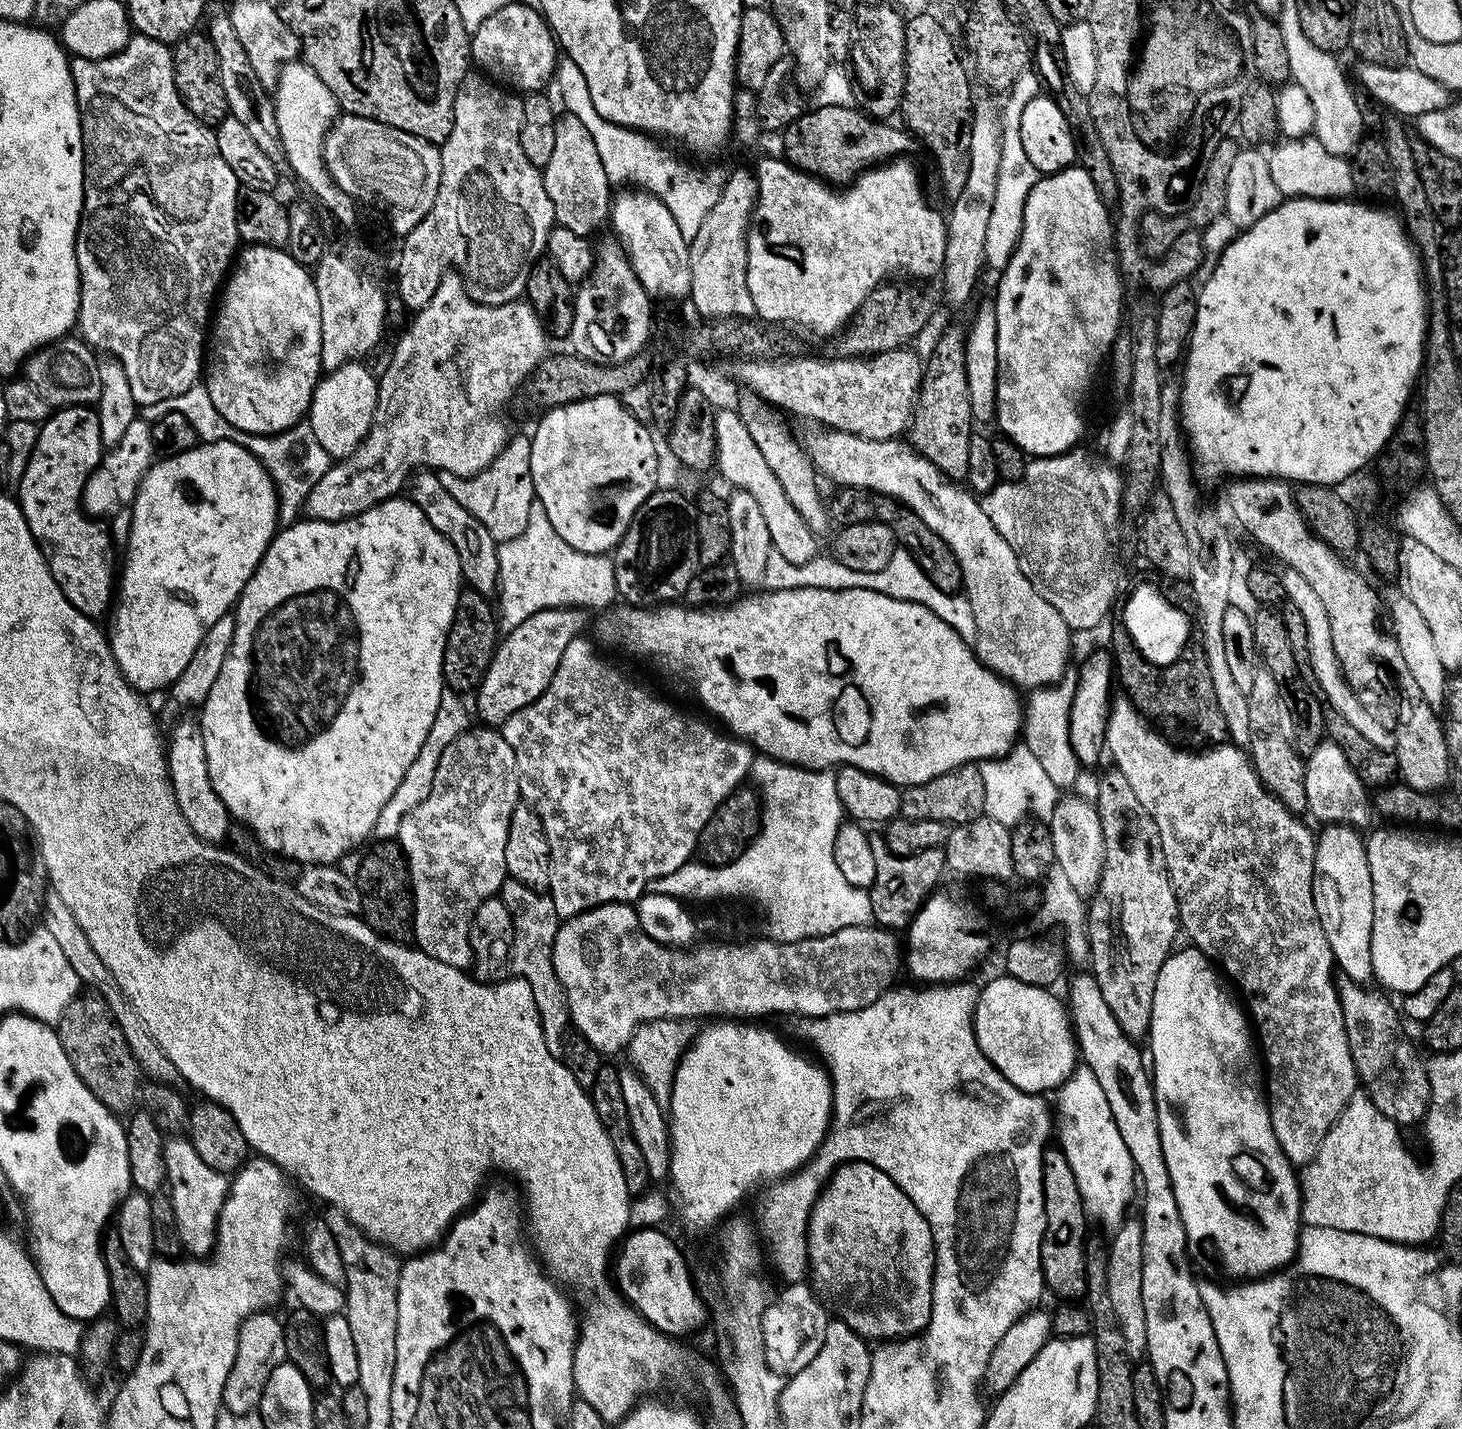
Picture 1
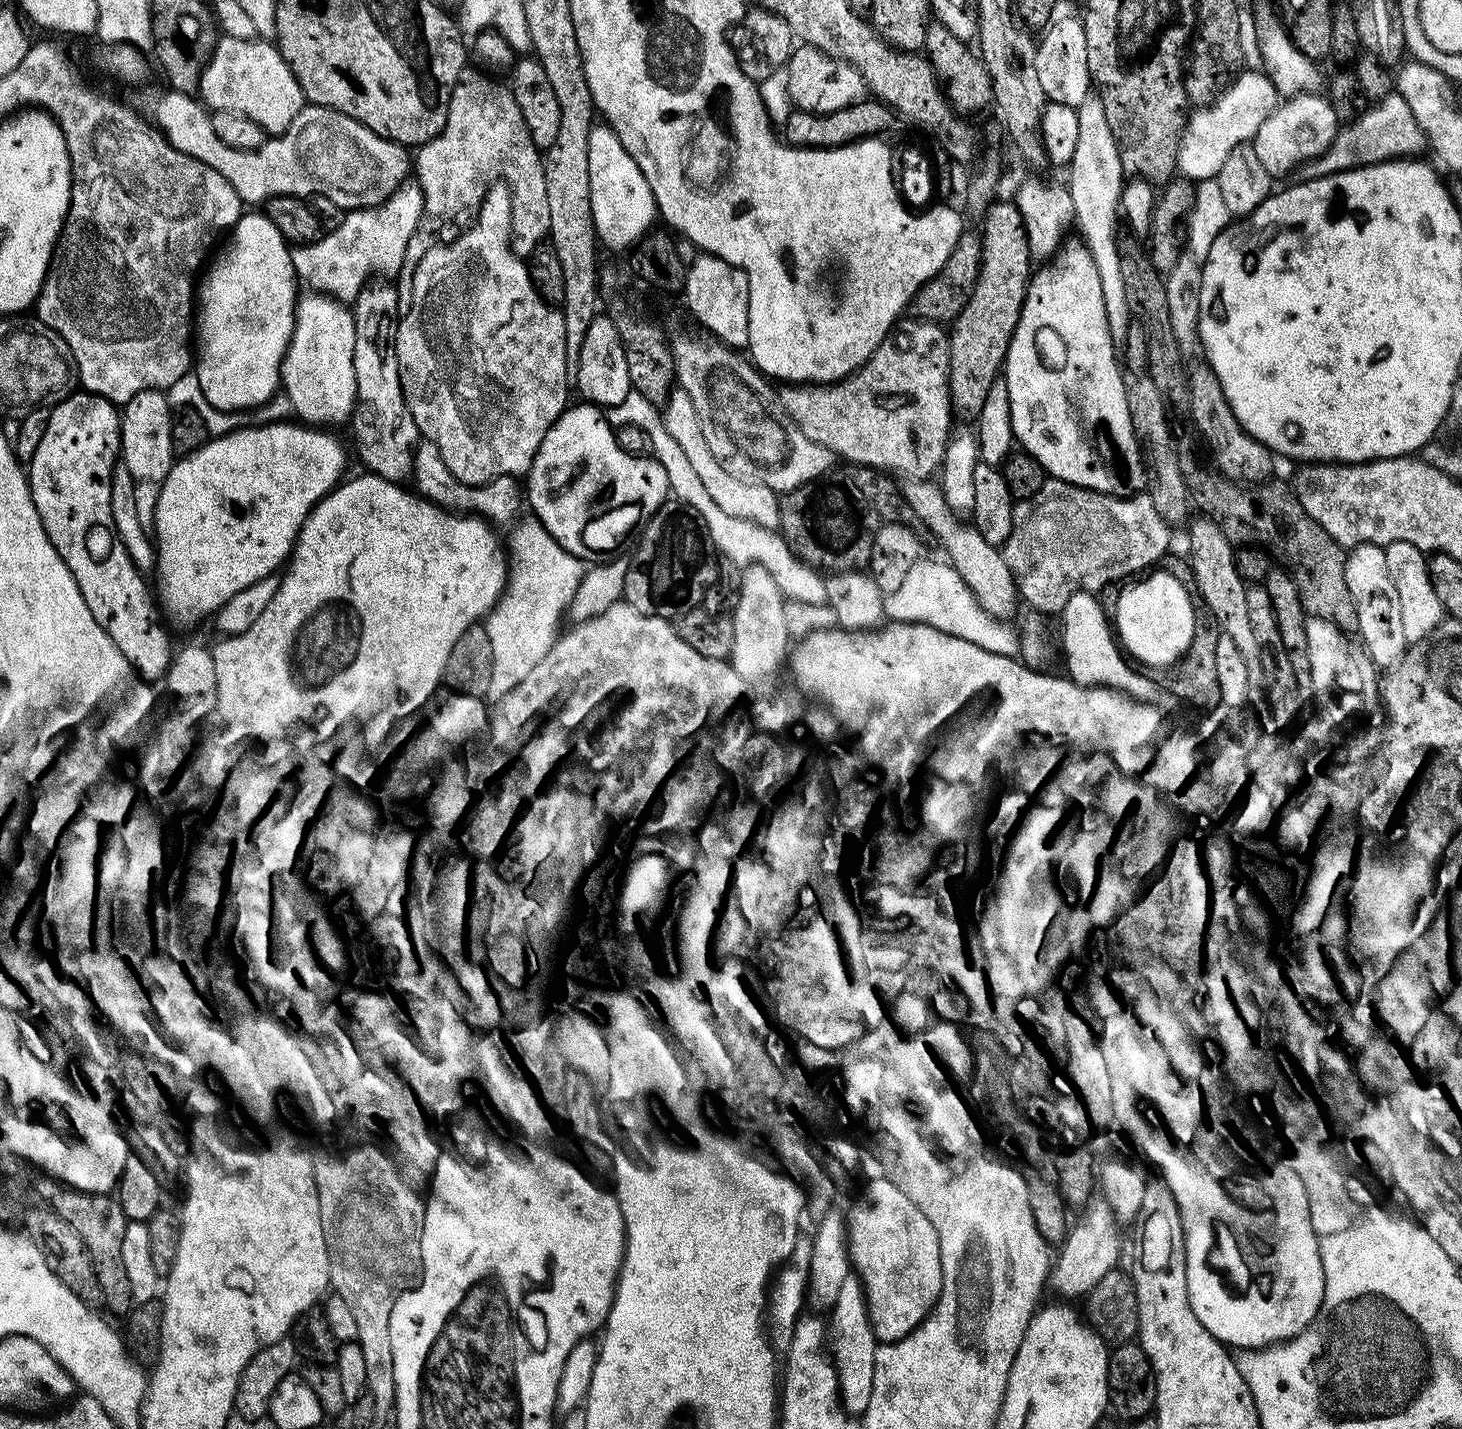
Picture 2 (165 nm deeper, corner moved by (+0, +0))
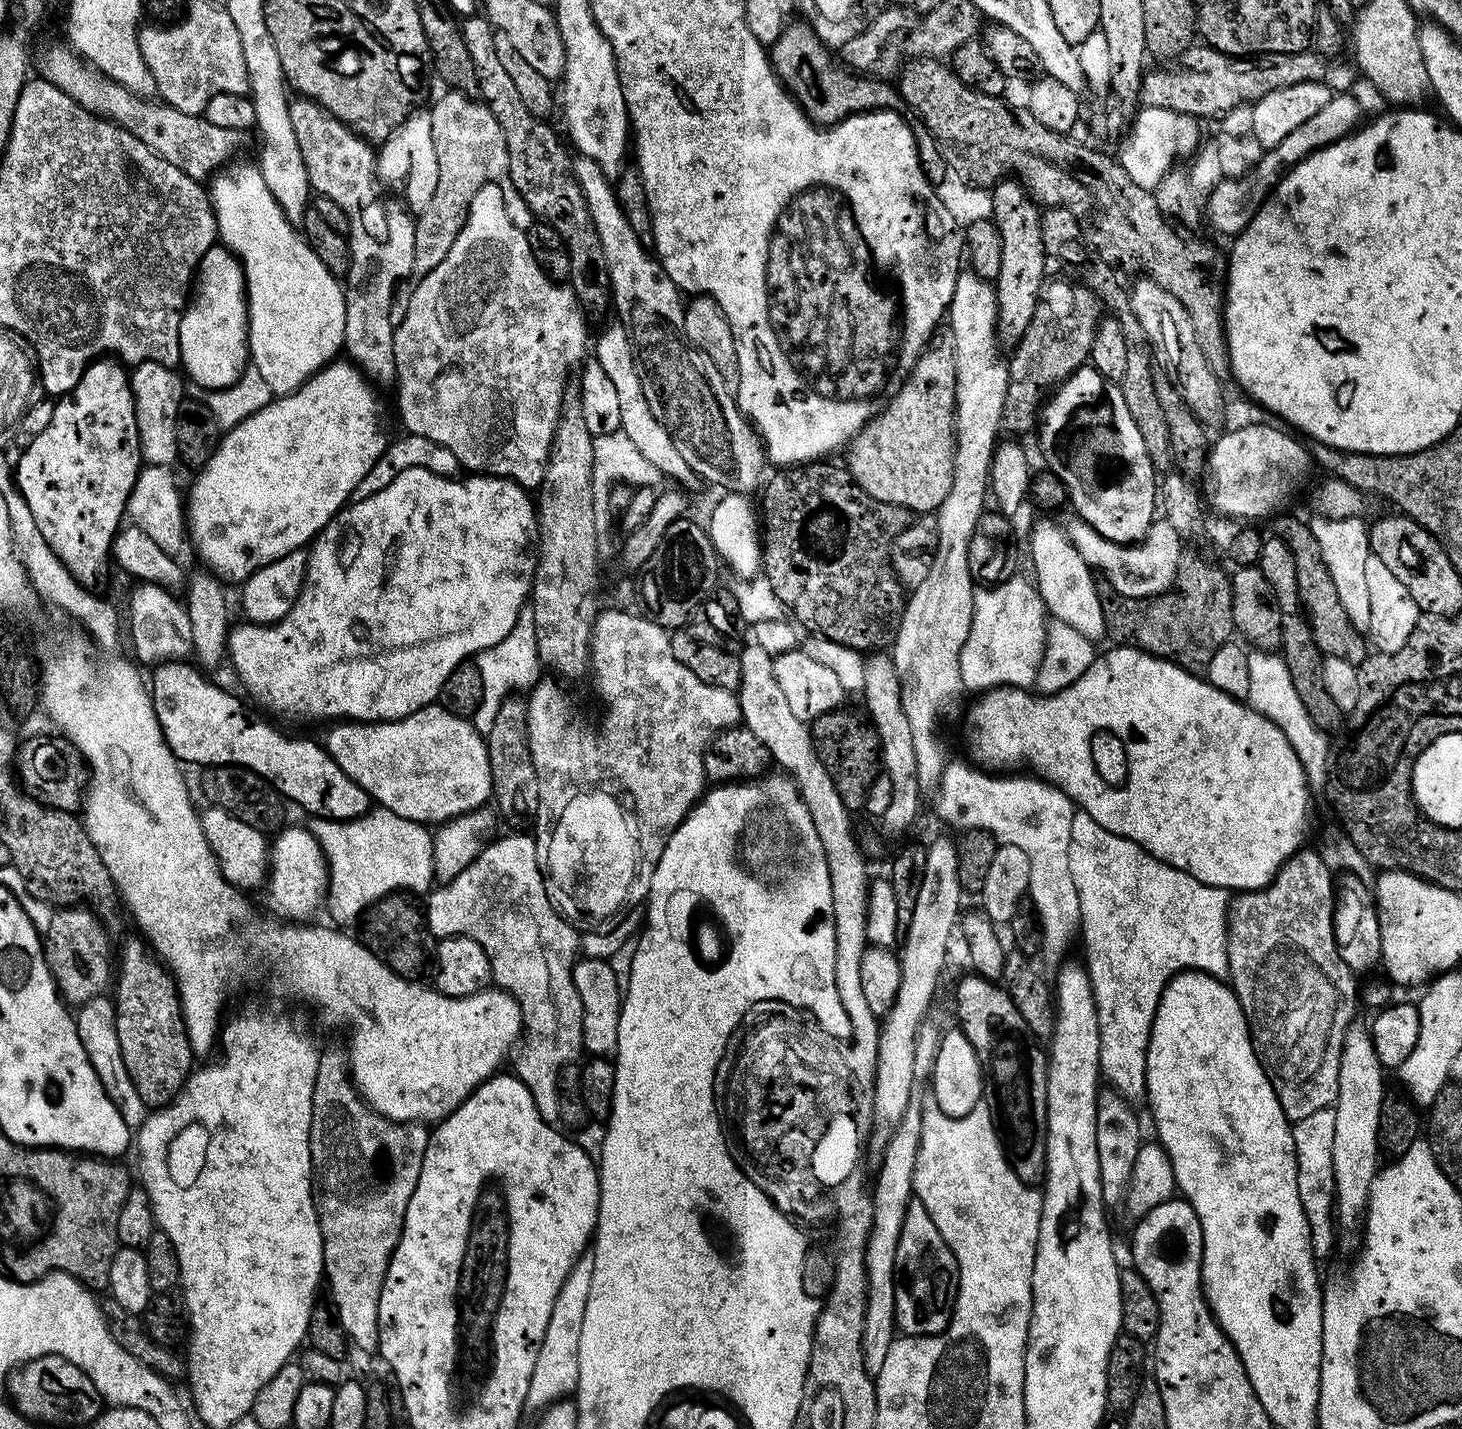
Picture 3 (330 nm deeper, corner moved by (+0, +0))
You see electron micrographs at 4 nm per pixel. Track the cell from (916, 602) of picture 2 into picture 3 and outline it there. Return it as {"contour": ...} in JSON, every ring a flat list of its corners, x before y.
{"contour":[[1015,574,1000,584,980,586,972,594,972,625,960,651,964,688,1027,688,1036,683,1038,666,1048,641,1050,613,1035,583]]}

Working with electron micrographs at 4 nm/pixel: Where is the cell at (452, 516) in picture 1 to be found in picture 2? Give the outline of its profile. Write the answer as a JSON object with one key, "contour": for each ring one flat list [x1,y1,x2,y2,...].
{"contour":[[384,280,369,281,356,296,352,313,355,318,355,406,350,417,350,429,356,452,371,475,400,484,411,477,412,458,421,434,402,394,395,349,390,341,394,334,394,321,400,316,395,285]]}

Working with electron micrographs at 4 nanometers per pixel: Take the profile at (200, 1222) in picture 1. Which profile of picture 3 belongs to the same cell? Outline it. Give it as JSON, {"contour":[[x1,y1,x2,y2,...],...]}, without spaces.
{"contour":[[111,995,96,996,90,1002,79,1005,74,1016,76,1038,82,1042,84,1056,90,1058,93,1072,98,1074,100,1087,106,1090,108,1102,116,1107,125,1118,143,1117,146,1105,138,1098,138,1090,134,1090,134,1082,130,1082,130,1074,126,1070,126,1062,122,1062,122,1046,118,1044,116,1029,116,1005]]}

